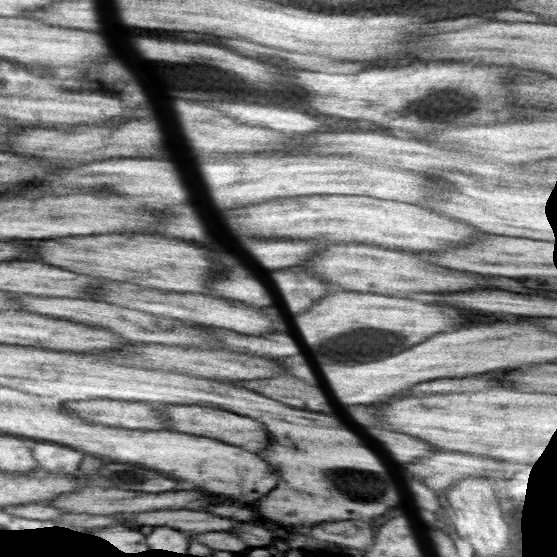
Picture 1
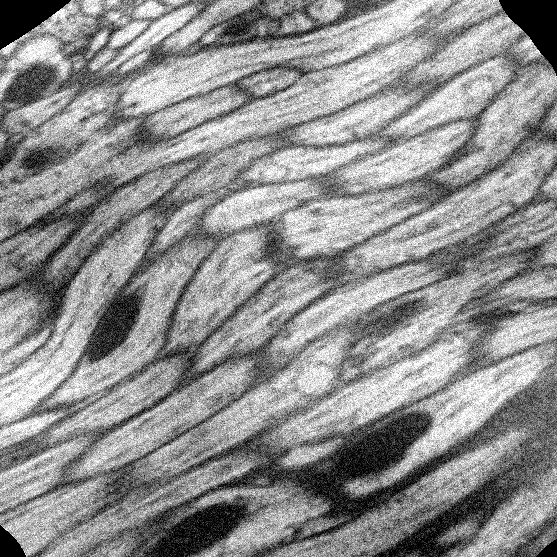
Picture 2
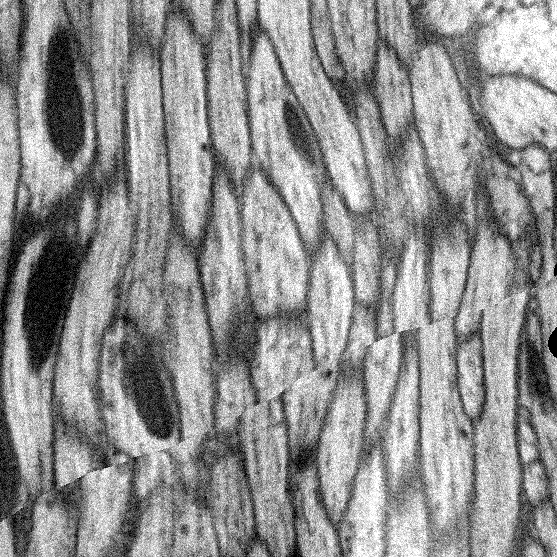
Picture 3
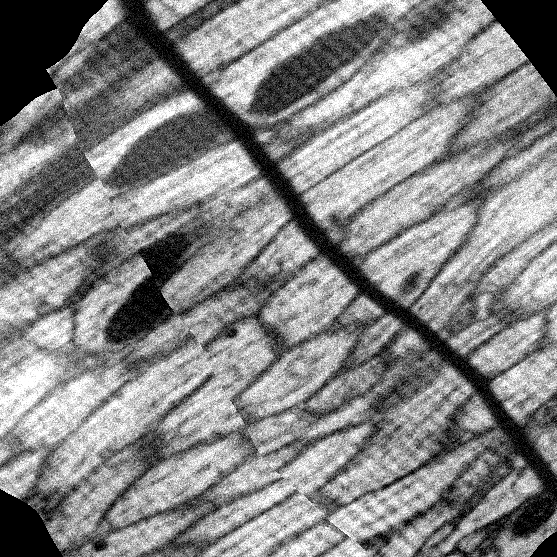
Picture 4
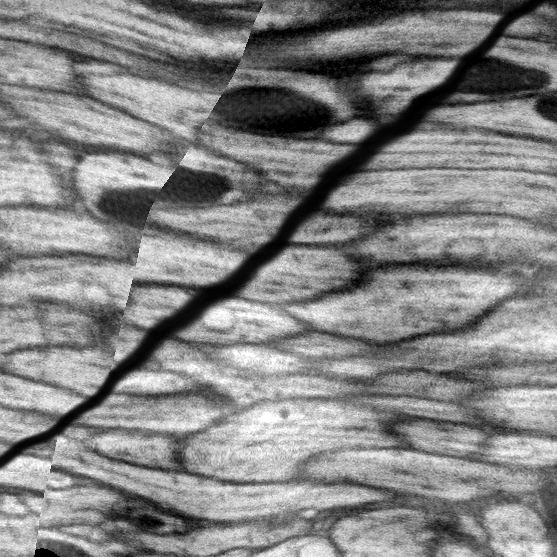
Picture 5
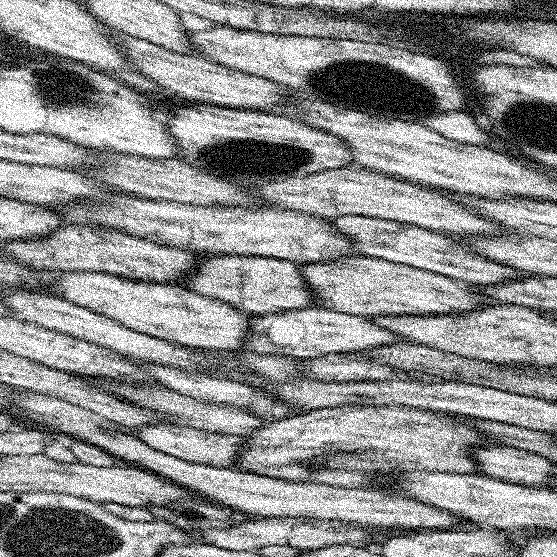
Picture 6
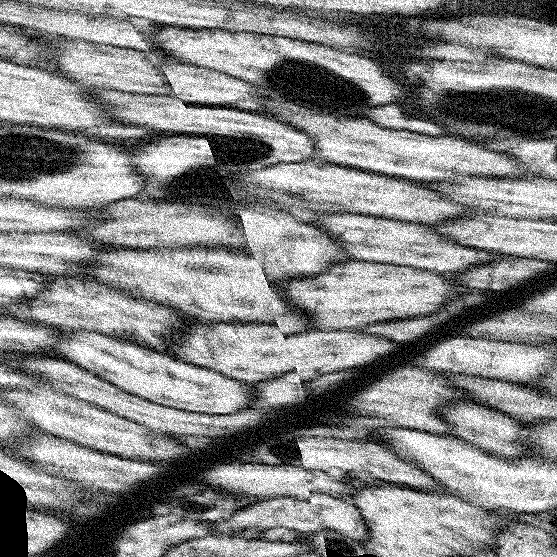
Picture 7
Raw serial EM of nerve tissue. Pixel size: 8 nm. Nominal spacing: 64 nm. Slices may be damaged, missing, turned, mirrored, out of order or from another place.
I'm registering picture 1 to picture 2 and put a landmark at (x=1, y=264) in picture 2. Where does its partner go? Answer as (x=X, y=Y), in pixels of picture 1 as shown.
(x=414, y=453)

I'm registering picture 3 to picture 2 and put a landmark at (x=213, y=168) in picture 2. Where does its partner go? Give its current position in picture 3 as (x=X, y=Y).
(x=381, y=291)

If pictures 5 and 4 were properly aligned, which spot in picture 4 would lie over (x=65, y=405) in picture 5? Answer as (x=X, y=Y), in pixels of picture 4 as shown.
(x=184, y=518)

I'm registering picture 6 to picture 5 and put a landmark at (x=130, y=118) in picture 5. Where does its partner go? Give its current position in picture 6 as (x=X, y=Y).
(x=223, y=71)

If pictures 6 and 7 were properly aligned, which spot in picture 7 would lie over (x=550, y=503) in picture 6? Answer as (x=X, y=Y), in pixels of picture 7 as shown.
(x=511, y=477)

